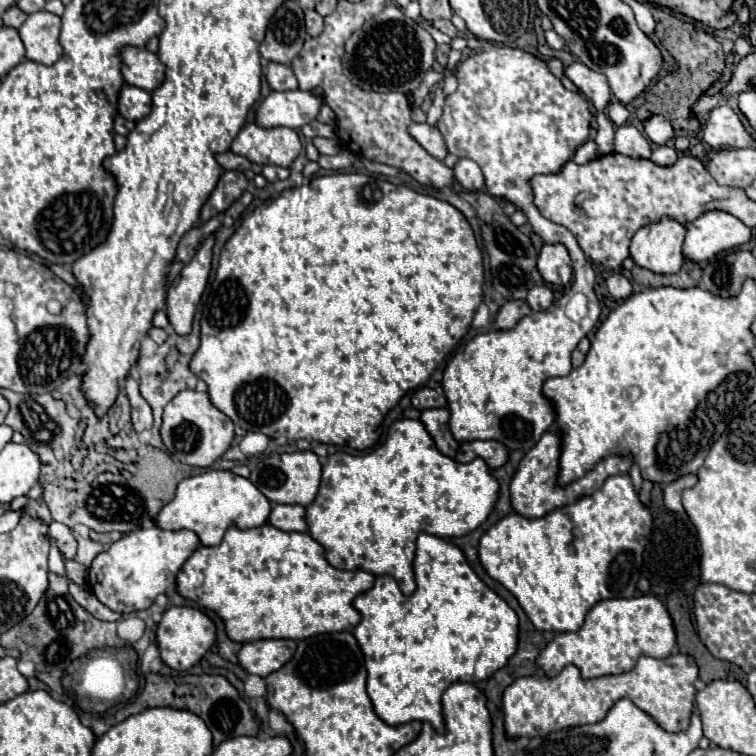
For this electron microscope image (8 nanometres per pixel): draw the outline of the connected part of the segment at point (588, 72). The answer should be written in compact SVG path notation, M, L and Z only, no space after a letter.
M574 61L572 65L568 65L564 69L564 73L580 89L580 93L584 93L594 103L598 113L602 113L606 109L612 93L610 93L606 77L602 73L596 73L592 69L588 69L580 61Z

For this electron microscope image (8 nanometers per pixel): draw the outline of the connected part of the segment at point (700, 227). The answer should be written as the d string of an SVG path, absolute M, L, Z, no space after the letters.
M706 211L686 227L686 257L700 263L752 239L752 229L726 211Z

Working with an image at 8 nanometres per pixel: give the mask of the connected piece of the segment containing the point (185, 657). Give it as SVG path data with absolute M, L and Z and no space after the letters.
M168 607L156 627L156 641L162 661L176 671L186 671L198 663L216 643L216 625L204 611L196 607Z

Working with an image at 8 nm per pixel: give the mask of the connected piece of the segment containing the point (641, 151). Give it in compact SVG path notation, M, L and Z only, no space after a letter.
M630 123L620 125L614 133L614 151L630 157L650 157L650 145L648 139Z

